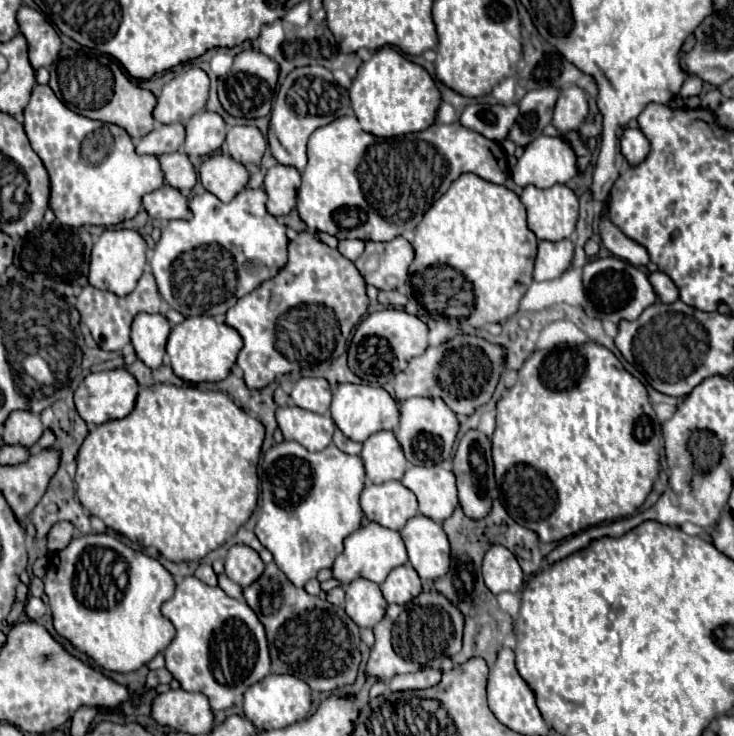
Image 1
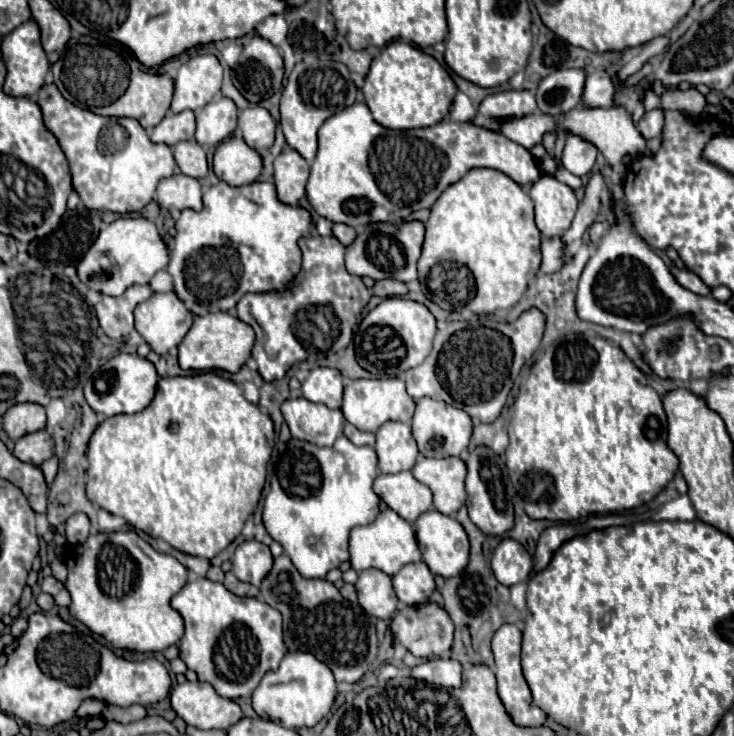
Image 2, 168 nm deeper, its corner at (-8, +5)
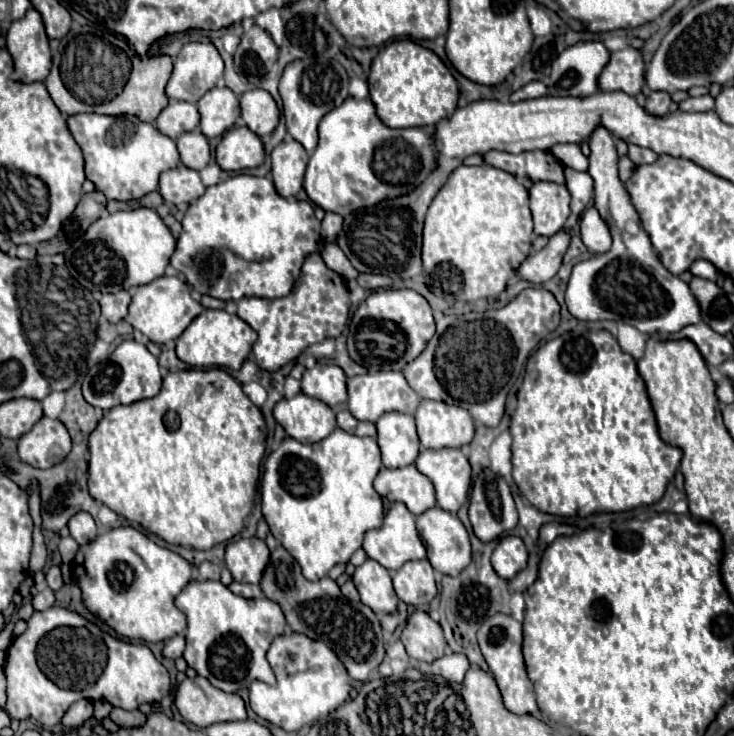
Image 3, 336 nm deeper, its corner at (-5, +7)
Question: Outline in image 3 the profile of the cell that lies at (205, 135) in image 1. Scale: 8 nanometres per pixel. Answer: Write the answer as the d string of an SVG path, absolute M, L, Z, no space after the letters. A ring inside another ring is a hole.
M224 74L217 86L197 102L201 122L199 128L205 138L217 138L227 132L239 118L239 98L225 86Z

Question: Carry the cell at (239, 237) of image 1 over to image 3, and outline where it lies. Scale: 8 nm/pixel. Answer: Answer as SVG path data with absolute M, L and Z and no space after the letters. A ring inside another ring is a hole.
M237 174L215 186L209 186L201 198L189 204L181 224L183 230L177 238L177 248L171 256L171 266L185 278L191 290L225 302L237 302L243 296L287 296L299 276L301 262L305 260L305 256L321 250L321 224L313 216L313 206L309 202L287 200L279 196L269 178Z

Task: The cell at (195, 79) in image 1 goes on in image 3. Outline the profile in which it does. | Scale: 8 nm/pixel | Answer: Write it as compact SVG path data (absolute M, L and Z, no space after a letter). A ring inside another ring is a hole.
M189 42L183 46L179 56L175 58L175 68L173 68L171 80L167 84L167 98L195 104L195 102L199 102L199 98L203 94L207 94L211 88L217 86L217 80L221 76L223 76L223 58L219 56L217 48L213 44Z

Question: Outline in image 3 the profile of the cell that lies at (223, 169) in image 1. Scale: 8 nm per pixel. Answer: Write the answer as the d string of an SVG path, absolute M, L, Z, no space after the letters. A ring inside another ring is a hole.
M247 126L227 130L215 150L215 162L225 172L257 168L263 164L263 158L263 144Z

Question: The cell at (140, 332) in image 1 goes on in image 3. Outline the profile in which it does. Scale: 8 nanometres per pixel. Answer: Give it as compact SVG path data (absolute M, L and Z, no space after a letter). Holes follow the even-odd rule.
M161 276L155 282L139 286L135 290L133 300L129 304L129 314L125 320L135 330L141 330L151 342L161 346L171 340L177 340L183 334L183 330L191 324L191 320L197 318L201 312L203 312L203 306L191 298L189 288L183 280L179 280L177 276L173 276L173 278Z

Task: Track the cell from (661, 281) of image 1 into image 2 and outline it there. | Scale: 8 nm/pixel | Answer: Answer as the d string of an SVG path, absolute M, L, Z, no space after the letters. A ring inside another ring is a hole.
M670 268L670 270L674 272L676 280L678 280L684 288L688 288L688 290L692 290L692 292L696 292L696 294L704 294L704 296L708 296L708 294L712 292L694 272L684 272L684 270L678 270L678 268Z

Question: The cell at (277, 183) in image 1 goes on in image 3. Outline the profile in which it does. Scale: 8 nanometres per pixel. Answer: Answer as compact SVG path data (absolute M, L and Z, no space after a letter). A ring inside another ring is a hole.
M285 138L271 152L271 160L273 160L271 176L273 176L275 190L283 198L295 196L303 188L303 176L309 162L305 148L293 138Z

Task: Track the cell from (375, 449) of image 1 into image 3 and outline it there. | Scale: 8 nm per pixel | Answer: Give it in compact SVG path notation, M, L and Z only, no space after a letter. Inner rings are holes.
M399 412L383 414L377 422L377 444L387 468L413 464L419 454L419 438L413 416Z

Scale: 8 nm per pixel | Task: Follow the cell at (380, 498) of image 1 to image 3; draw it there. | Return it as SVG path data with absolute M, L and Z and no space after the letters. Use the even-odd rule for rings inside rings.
M413 464L397 470L381 468L373 486L379 496L391 502L403 502L415 516L437 504L431 480L423 476Z

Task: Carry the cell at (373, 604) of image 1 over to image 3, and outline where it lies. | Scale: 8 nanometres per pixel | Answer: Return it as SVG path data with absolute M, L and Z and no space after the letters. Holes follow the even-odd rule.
M365 560L357 566L353 574L353 582L359 590L361 602L369 606L375 614L379 612L395 612L399 598L393 592L389 572L375 560Z

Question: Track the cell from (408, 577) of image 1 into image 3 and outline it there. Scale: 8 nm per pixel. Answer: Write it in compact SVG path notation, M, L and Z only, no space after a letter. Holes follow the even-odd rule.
M429 560L405 562L393 574L393 588L401 602L411 606L423 606L433 600L437 594L435 576Z

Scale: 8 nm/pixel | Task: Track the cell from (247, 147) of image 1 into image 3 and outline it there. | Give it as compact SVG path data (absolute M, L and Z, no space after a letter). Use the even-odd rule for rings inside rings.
M251 90L241 96L241 118L259 138L269 136L279 122L279 108L269 92Z

